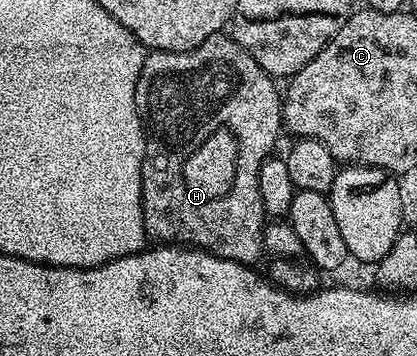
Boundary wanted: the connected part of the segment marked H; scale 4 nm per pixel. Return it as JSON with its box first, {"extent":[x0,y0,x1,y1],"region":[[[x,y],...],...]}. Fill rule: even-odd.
{"extent":[135,32,283,266],"region":[[[222,32],[213,34],[205,43],[193,47],[189,51],[161,53],[151,51],[144,56],[143,66],[135,88],[135,102],[139,108],[139,118],[143,120],[143,132],[146,136],[145,159],[141,171],[141,187],[143,188],[143,226],[148,238],[159,245],[178,245],[201,249],[204,253],[212,253],[221,259],[236,261],[242,265],[254,266],[263,252],[263,227],[265,214],[261,203],[261,187],[257,187],[257,175],[261,171],[261,163],[272,156],[275,140],[283,129],[283,107],[280,90],[275,90],[276,82],[267,76],[267,72],[249,56],[229,35]]]}

